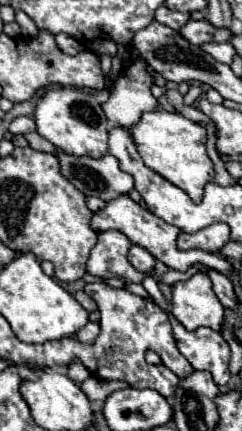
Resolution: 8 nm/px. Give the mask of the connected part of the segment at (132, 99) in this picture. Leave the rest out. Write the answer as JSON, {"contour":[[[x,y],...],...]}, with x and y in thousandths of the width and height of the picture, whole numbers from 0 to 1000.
{"contour":[[[591,135],[525,144],[442,237],[417,241],[442,278],[533,302],[583,278],[591,260],[640,260],[649,232],[624,218],[632,195],[616,148]]]}

